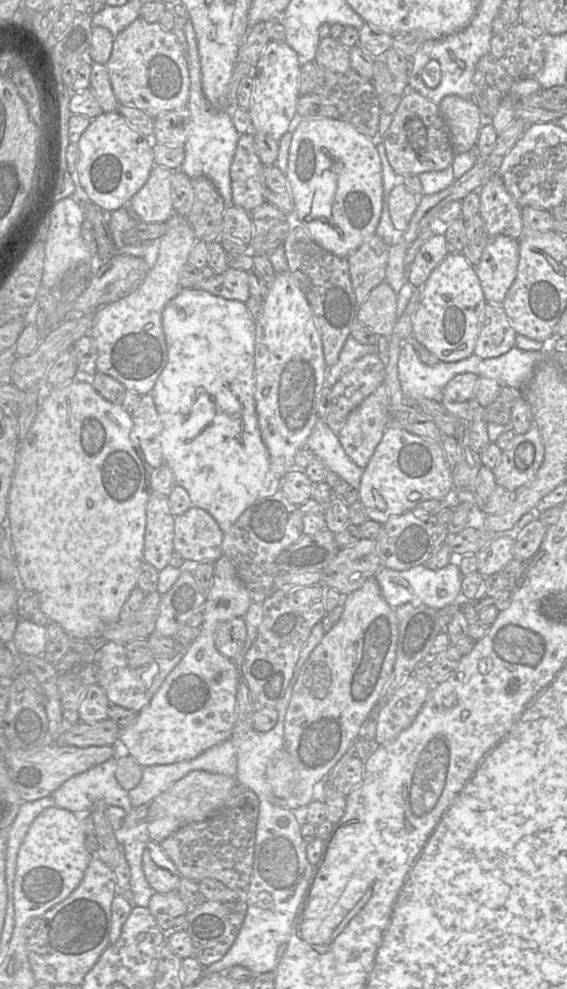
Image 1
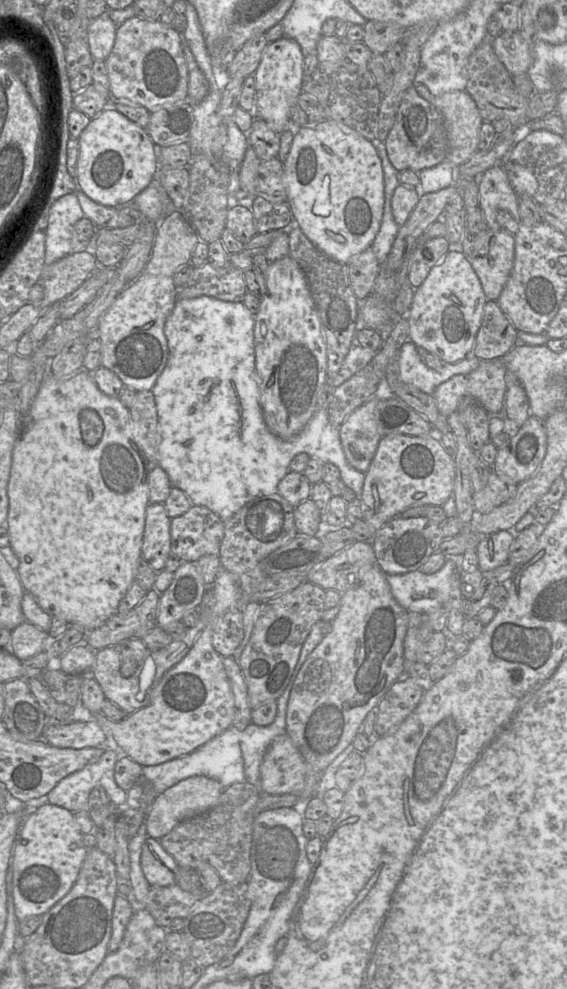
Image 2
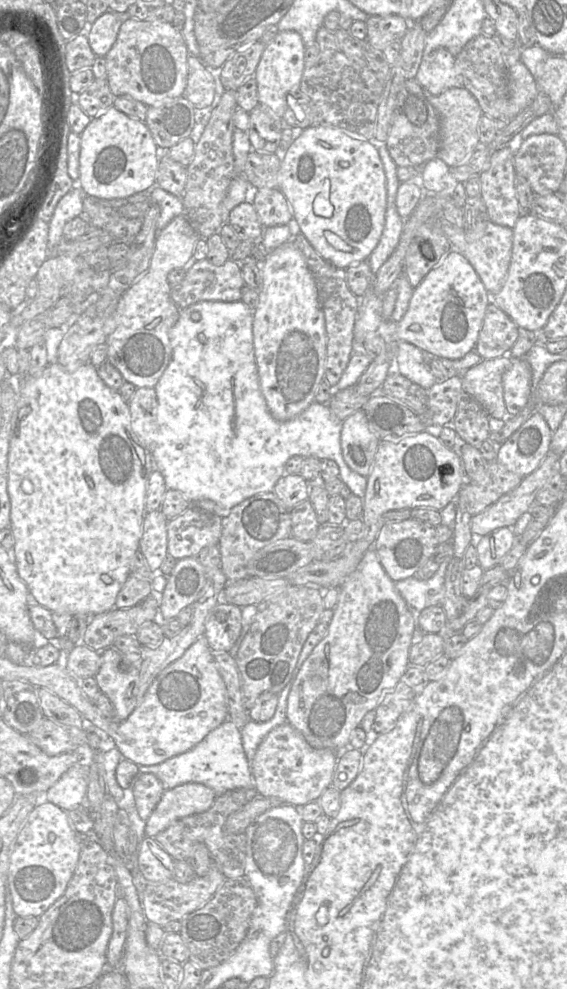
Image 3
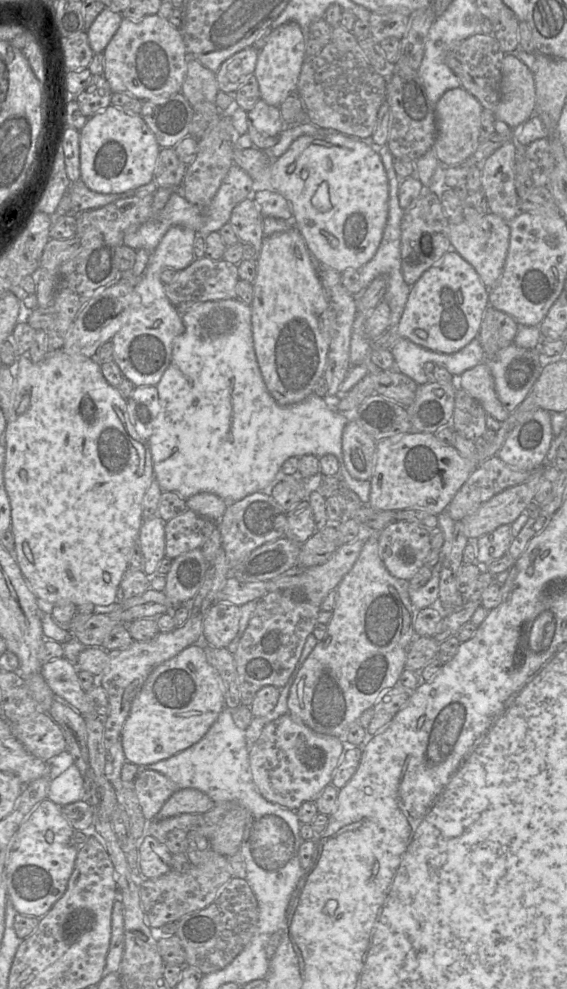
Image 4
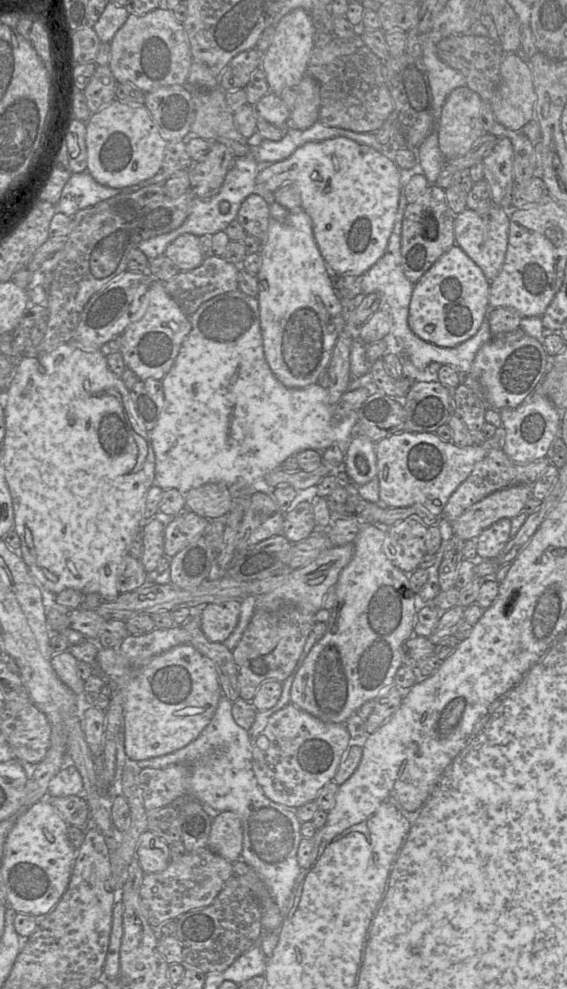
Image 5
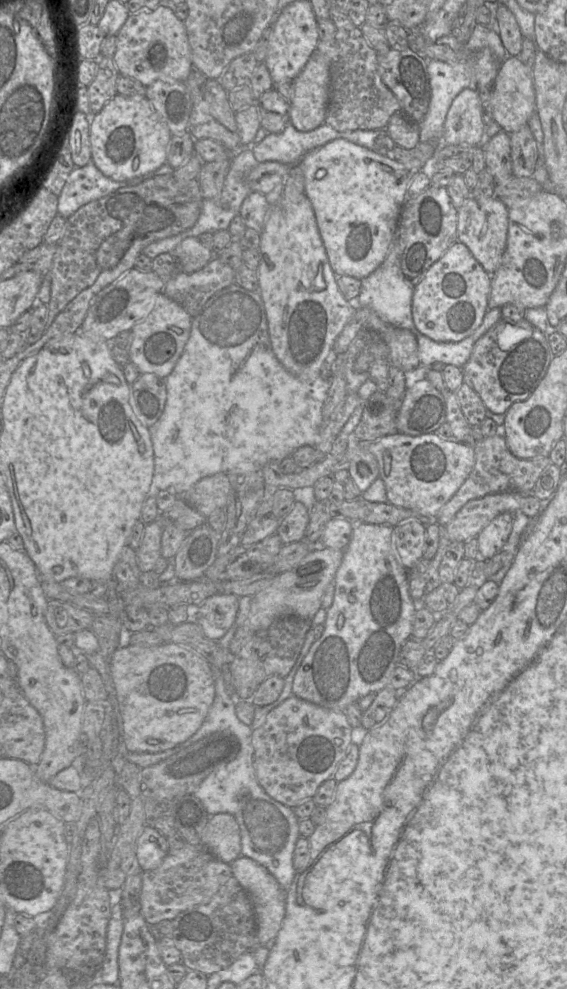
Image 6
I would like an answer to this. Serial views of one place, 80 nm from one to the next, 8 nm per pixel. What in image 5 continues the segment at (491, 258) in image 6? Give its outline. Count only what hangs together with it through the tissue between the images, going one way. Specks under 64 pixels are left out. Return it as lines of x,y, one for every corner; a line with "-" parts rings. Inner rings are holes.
492,205
487,211
465,208
456,215
454,222
455,244
481,268
488,281
493,281
500,273
505,261
509,238
509,211

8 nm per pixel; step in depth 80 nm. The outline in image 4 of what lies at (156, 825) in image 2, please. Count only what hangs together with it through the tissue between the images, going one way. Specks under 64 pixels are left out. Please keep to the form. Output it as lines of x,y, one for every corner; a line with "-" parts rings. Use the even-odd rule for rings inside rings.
178,789
163,804
156,819
161,820
183,813
204,813
210,810
214,804
207,794
198,789

